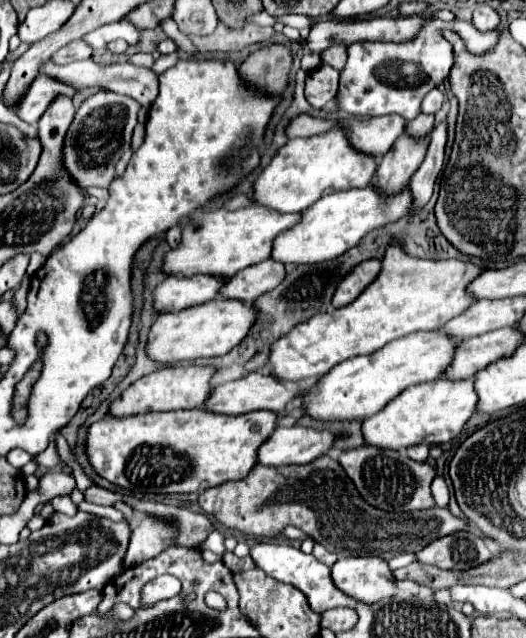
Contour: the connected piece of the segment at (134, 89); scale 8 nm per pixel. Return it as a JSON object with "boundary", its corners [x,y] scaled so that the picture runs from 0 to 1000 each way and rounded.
{"boundary":[[[163,92],[163,96],[129,99],[129,102],[106,102],[99,96],[87,96],[76,105],[76,114],[95,118],[95,121],[103,121],[106,127],[114,127],[122,133],[137,133],[141,139],[198,136],[198,139],[209,139],[217,146],[255,152],[274,168],[281,168],[293,158],[293,152],[300,149],[300,121],[297,121],[297,114],[285,111],[281,105],[259,105],[259,102],[247,102],[247,99],[205,99],[205,102],[194,102],[194,99],[183,99],[179,92]]]}

